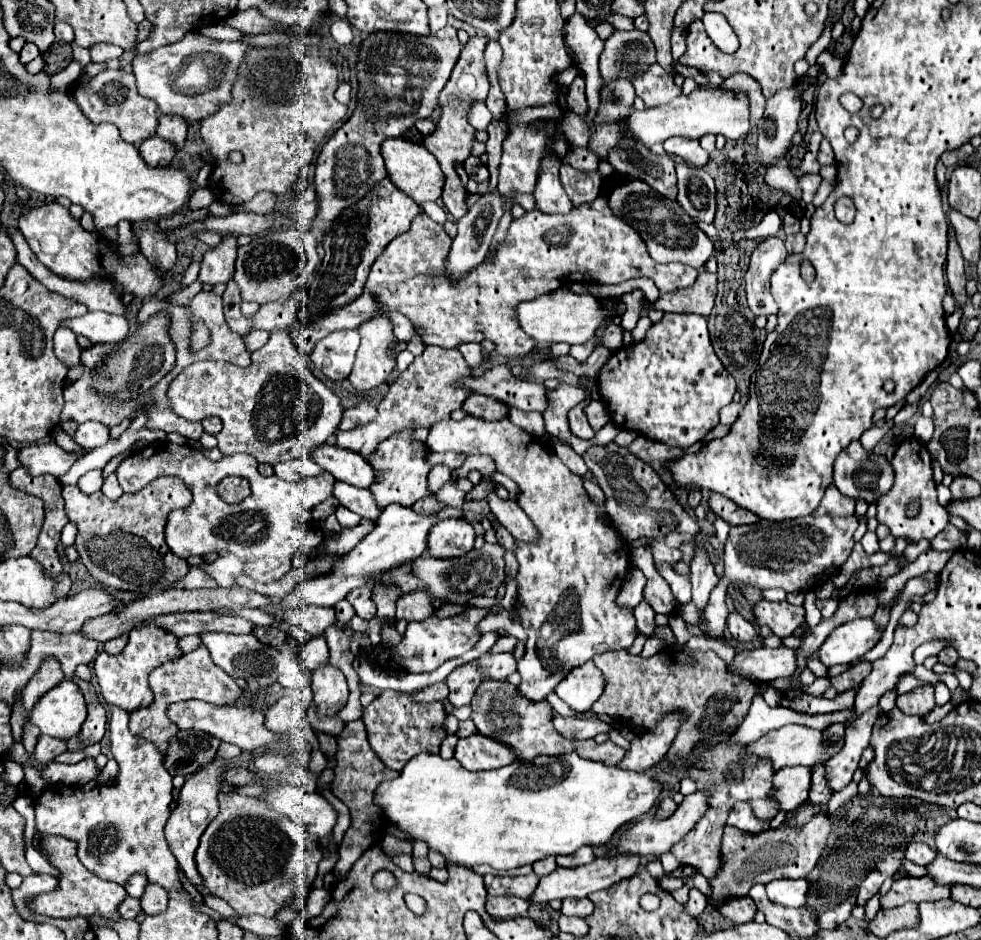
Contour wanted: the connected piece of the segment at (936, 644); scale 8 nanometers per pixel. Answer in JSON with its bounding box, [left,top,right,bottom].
[913,640,947,665]

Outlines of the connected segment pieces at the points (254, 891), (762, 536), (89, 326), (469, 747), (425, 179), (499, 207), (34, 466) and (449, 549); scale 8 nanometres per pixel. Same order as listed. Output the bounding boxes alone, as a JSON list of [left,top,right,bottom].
[[195,794,321,918],[725,516,859,592],[61,312,129,344],[455,734,519,770],[381,138,443,204],[447,190,507,278],[19,442,79,478],[427,518,475,558]]

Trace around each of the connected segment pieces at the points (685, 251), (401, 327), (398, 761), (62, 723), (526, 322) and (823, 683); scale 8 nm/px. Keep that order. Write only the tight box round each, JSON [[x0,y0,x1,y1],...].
[[607,176,715,268],[391,312,415,342],[363,690,447,772],[29,680,85,740],[515,288,615,344],[795,678,829,696]]

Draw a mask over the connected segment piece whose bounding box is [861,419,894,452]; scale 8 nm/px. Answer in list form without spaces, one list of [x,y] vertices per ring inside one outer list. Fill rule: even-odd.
[[[893,419],[886,421],[885,426],[881,428],[877,428],[877,426],[873,426],[873,428],[869,428],[867,432],[863,432],[863,436],[861,436],[861,444],[863,444],[863,448],[867,450],[867,452],[871,452],[873,448],[875,448],[875,444],[879,442],[893,427],[894,421]]]

